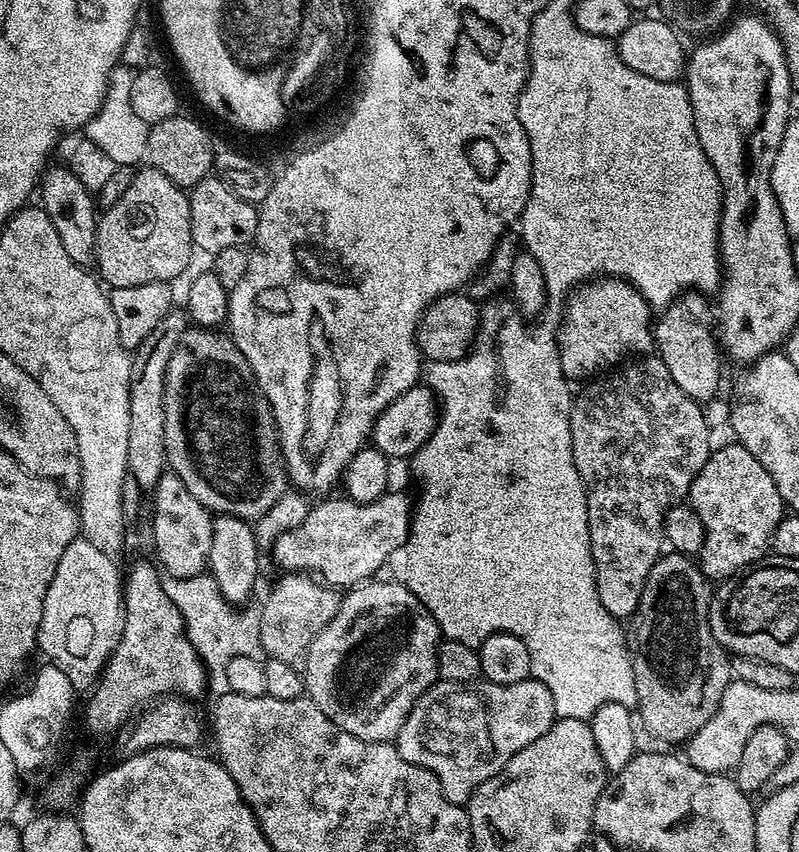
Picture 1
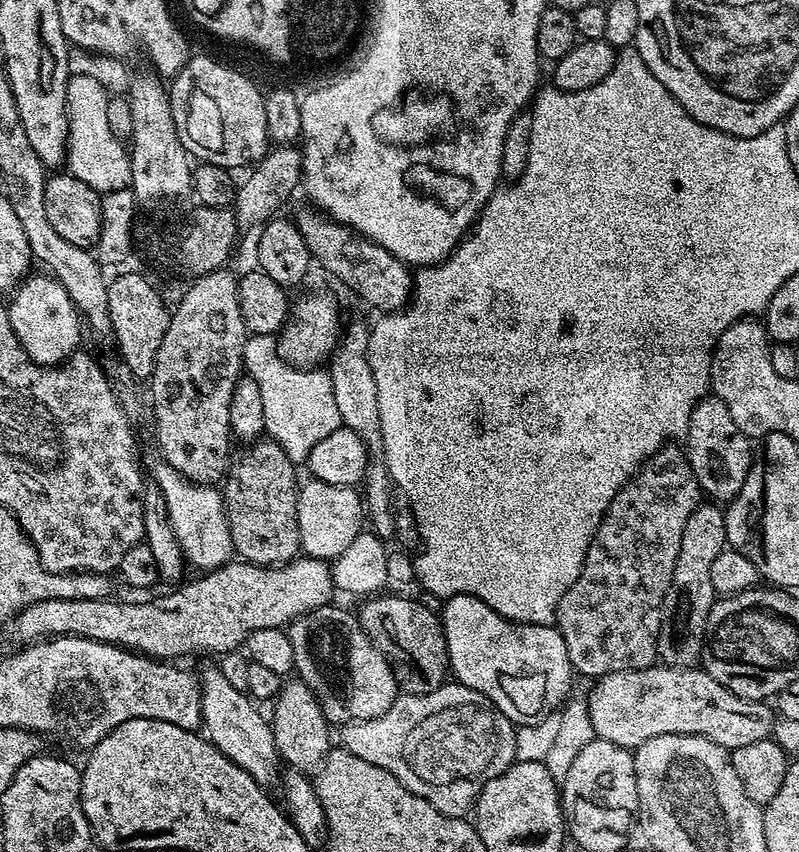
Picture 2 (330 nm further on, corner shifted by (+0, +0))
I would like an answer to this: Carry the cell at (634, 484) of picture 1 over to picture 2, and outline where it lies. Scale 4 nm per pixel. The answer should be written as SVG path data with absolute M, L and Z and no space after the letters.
M665 446L657 449L652 456L647 457L644 463L640 465L635 477L629 480L617 492L616 497L608 503L608 509L601 516L600 524L596 527L594 538L586 550L586 558L584 559L582 570L578 574L578 578L570 586L570 590L566 590L562 594L562 598L556 607L555 627L560 629L562 638L566 642L566 654L570 654L570 662L573 669L579 675L581 672L584 676L599 678L611 672L629 672L630 670L638 670L639 668L650 668L657 663L656 639L658 638L658 630L660 629L660 608L664 604L664 595L670 586L674 562L678 558L678 550L682 546L682 530L686 530L686 518L690 518L690 514L694 514L694 510L701 502L702 493L700 491L700 483L690 466L687 455L681 449L679 452L676 446Z

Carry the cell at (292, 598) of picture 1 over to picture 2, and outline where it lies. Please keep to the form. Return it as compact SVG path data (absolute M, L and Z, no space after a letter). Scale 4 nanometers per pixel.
M288 678L280 685L280 693L276 695L272 716L270 712L270 723L276 751L280 753L281 761L288 764L300 774L312 774L323 764L328 756L330 741L328 741L328 731L330 725L324 716L324 711L320 709L316 695L306 686L306 682L299 678Z

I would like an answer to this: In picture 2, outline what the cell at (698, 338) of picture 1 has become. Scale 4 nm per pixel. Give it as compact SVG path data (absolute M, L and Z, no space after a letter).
M715 394L705 395L704 399L696 401L696 405L690 414L686 433L687 440L686 455L700 483L701 493L716 502L733 500L738 494L738 490L742 490L742 482L746 482L746 474L754 459L754 444L745 432L738 430L734 418L730 418L730 410L726 410L726 402L719 400Z

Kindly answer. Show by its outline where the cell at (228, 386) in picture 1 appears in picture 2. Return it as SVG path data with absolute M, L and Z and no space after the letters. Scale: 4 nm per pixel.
M260 438L255 441L240 456L236 464L236 484L244 496L252 496L252 504L245 508L228 508L228 525L232 535L232 546L237 557L248 562L268 562L271 556L280 552L280 560L287 562L296 559L301 551L300 531L298 530L298 479L296 480L297 465L271 438Z

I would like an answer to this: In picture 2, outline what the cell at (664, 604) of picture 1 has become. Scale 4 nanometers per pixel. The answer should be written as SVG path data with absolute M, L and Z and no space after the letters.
M701 502L694 514L686 518L686 530L682 530L682 546L678 550L670 586L660 608L656 654L665 665L691 668L701 659L708 615L718 599L718 593L710 582L710 565L724 551L727 539L723 507L712 502Z

